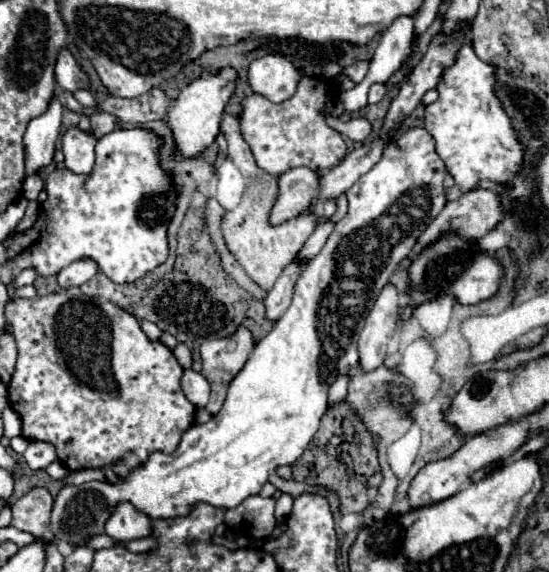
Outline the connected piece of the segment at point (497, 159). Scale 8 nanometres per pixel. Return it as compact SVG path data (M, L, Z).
M465 44L457 54L457 62L443 72L443 80L437 86L439 98L425 108L425 130L433 134L437 142L437 154L445 162L447 172L455 178L455 184L463 190L471 190L481 178L489 178L497 184L507 184L511 182L523 160L523 146L517 142L517 134L511 128L511 122L493 92L493 84L493 68L475 56L471 44Z

